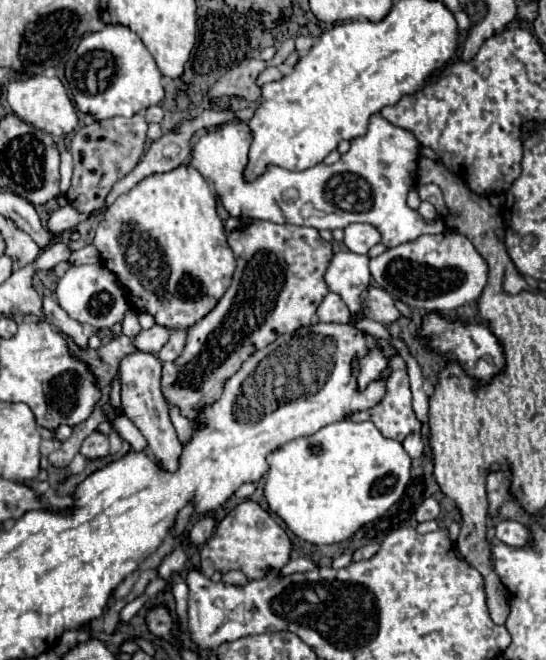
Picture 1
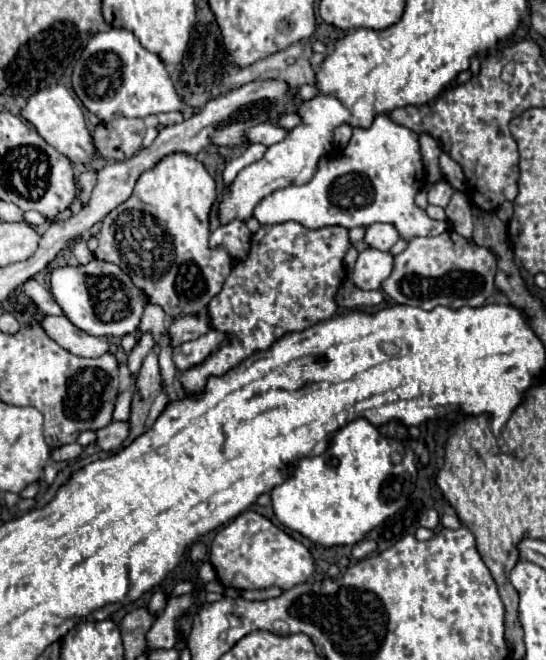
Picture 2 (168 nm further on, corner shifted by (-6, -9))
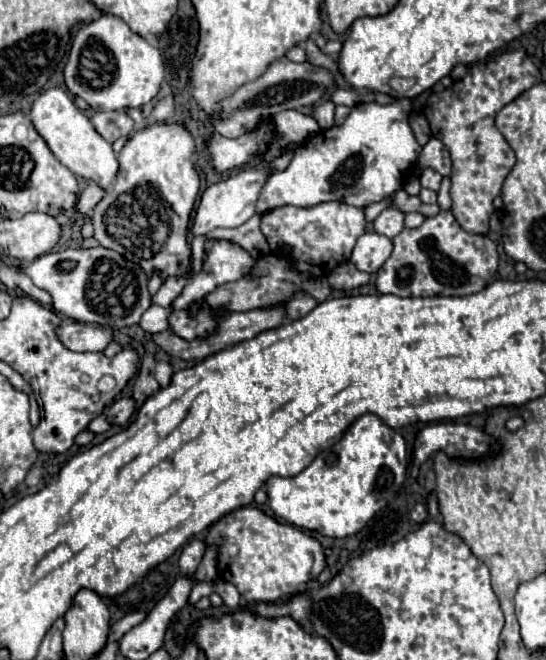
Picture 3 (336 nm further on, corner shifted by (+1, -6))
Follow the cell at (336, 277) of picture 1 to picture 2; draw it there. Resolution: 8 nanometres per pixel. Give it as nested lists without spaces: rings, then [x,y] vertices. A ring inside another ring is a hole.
[[[364,249],[358,255],[358,261],[350,273],[350,279],[360,289],[380,289],[382,281],[392,273],[394,257],[388,251]]]

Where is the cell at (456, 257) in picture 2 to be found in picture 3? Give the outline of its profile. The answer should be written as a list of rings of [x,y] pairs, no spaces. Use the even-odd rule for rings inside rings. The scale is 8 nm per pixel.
[[[451,212],[427,218],[419,228],[393,238],[393,254],[377,272],[377,290],[395,296],[469,296],[481,292],[497,274],[499,254],[489,236],[465,232]]]

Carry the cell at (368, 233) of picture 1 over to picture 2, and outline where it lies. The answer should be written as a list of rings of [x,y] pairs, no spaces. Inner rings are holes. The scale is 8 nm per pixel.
[[[372,223],[364,239],[370,247],[376,247],[380,251],[390,251],[390,247],[400,239],[400,235],[392,223]]]

